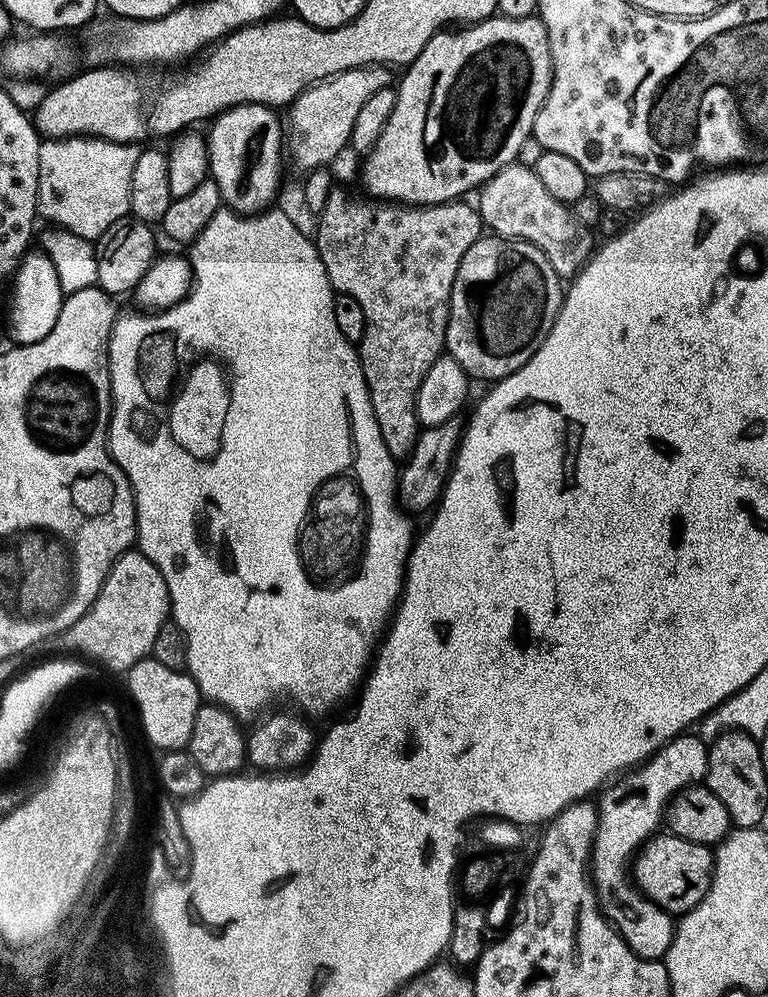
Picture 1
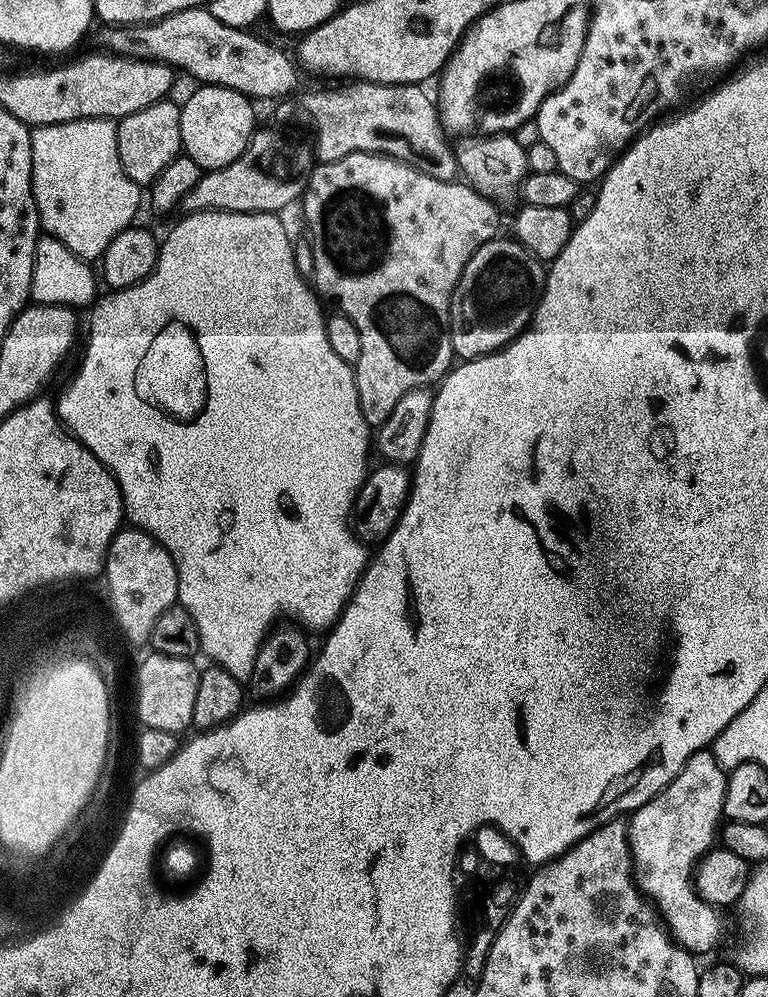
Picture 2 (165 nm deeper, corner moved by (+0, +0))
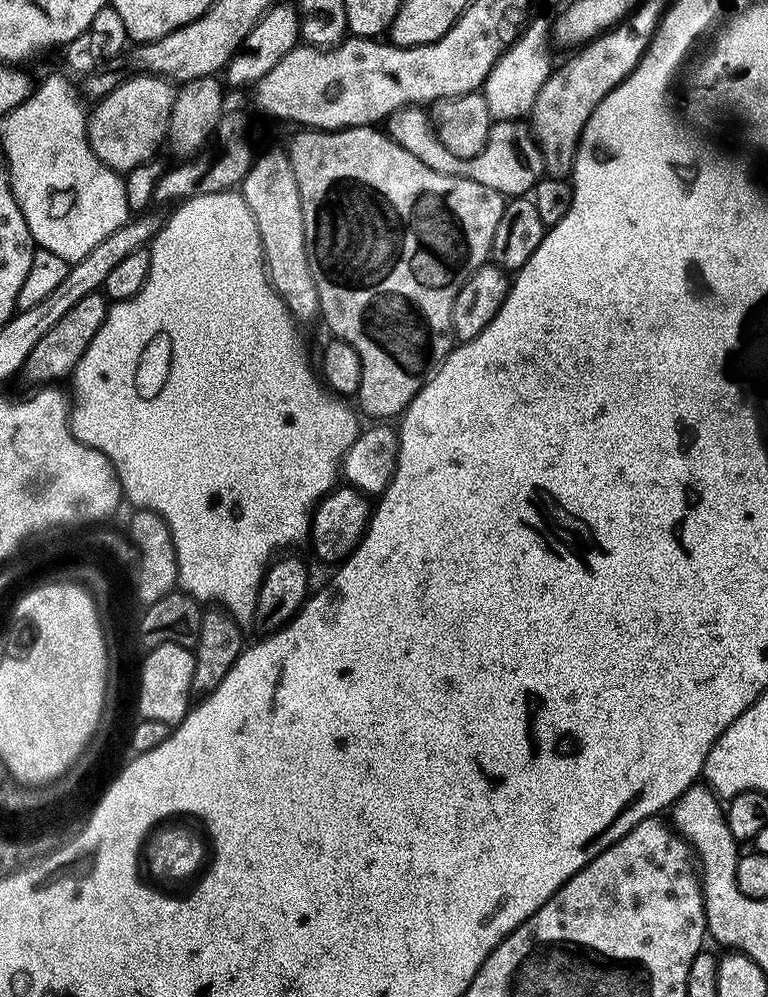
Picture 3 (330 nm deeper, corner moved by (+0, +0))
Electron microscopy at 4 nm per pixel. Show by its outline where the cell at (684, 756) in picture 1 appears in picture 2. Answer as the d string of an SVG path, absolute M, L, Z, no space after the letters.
M711 750L695 752L686 758L686 766L650 802L646 802L636 812L631 813L628 826L628 843L632 845L632 875L636 877L636 887L652 901L660 913L660 919L669 936L681 948L693 954L712 952L724 936L724 920L721 909L707 904L698 894L695 875L696 865L707 852L711 852L718 840L724 816L724 799L728 772L718 766Z

